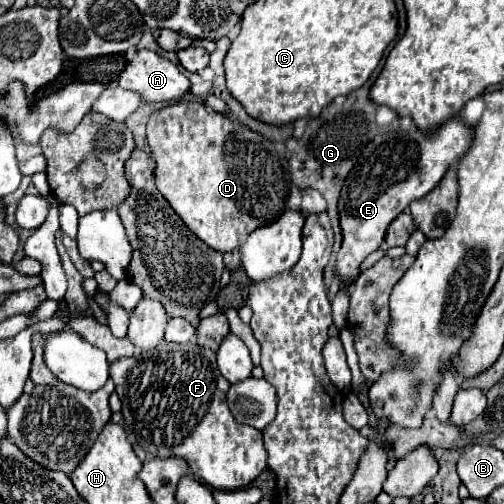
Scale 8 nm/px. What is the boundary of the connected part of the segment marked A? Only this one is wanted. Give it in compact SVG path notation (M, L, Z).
M140 49L130 59L118 77L118 85L138 91L146 103L150 101L176 101L190 91L190 81L180 69L154 51Z

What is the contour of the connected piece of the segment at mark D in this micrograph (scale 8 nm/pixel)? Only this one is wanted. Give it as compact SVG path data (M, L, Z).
M176 101L152 113L148 119L146 137L152 151L150 157L154 161L154 183L158 191L168 199L170 207L178 217L182 217L186 227L208 247L228 253L238 247L238 233L252 233L260 225L270 225L286 211L292 189L286 157L274 141L248 129L234 117L218 113L198 101Z

